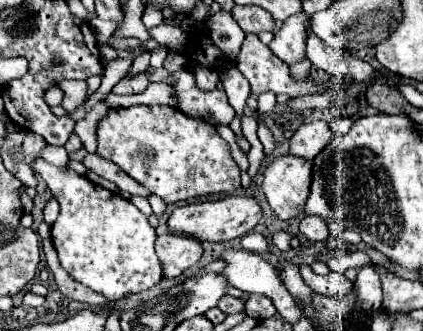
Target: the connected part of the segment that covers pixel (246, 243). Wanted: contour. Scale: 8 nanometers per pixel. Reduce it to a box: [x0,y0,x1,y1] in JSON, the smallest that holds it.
[241,232,269,253]

